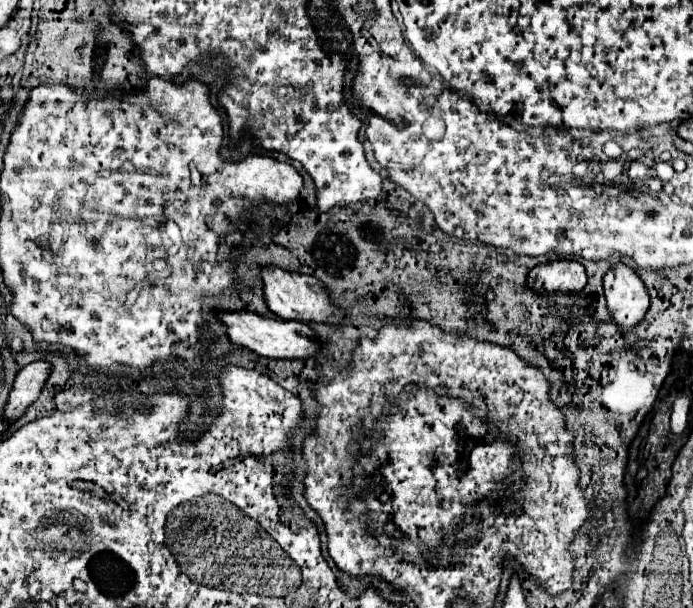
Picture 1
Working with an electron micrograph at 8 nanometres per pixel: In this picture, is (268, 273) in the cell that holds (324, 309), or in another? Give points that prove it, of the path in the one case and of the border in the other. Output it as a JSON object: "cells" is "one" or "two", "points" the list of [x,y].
{"cells":"one","points":[[280,292]]}

